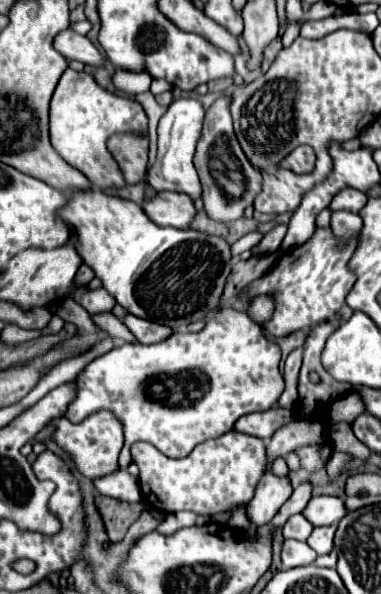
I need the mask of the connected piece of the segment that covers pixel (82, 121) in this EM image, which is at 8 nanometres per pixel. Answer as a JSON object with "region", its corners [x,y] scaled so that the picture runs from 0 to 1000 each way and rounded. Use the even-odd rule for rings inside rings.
{"region":[[[176,116],[139,157],[134,194],[129,194],[129,224],[144,254],[181,274],[197,278],[213,291],[244,305],[244,315],[260,318],[318,318],[333,311],[323,288],[302,264],[291,261],[281,237],[291,227],[312,224],[386,224],[386,194],[375,180],[333,163],[286,157],[223,120]]]}

